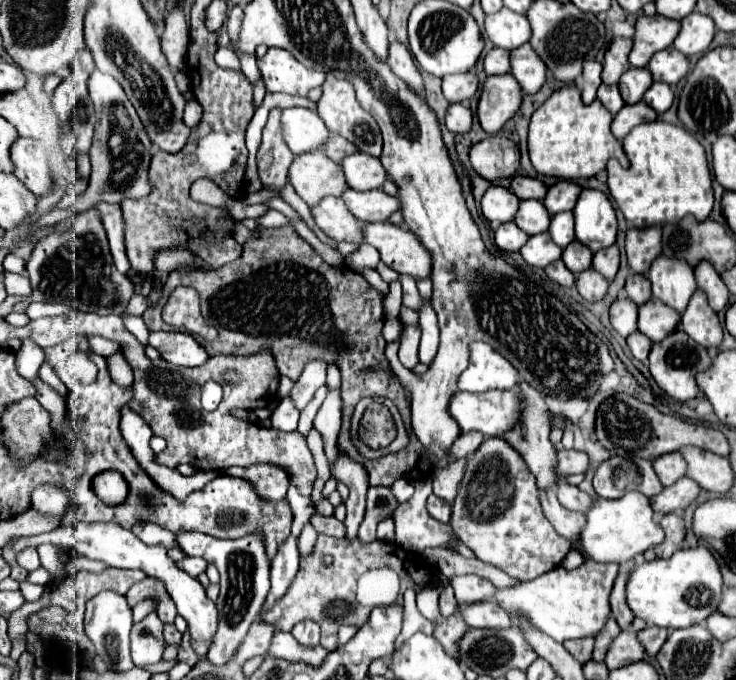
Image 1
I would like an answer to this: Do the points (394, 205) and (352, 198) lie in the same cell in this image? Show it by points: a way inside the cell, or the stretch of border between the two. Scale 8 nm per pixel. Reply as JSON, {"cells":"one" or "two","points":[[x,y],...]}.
{"cells":"one","points":[[373,206]]}

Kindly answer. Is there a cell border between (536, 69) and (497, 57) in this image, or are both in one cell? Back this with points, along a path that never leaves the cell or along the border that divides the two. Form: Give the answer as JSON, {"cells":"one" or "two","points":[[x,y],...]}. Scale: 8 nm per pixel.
{"cells":"two","points":[[510,51],[511,73]]}

